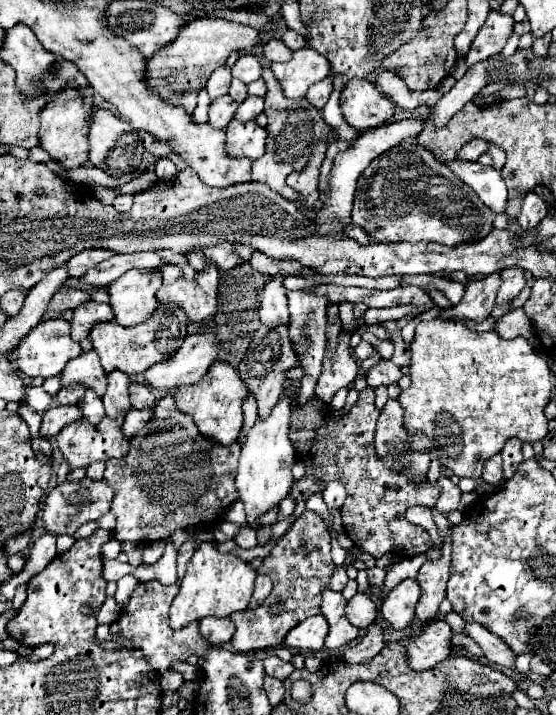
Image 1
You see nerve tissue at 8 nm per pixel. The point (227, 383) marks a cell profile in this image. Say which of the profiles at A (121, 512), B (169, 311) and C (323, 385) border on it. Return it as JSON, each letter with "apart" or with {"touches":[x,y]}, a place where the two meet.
{"A":{"touches":[191,419]},"B":"apart","C":"apart"}

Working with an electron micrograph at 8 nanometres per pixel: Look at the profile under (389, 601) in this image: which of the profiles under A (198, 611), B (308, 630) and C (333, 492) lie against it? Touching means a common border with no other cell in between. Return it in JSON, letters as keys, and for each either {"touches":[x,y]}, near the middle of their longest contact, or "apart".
{"A":"apart","B":"apart","C":"apart"}

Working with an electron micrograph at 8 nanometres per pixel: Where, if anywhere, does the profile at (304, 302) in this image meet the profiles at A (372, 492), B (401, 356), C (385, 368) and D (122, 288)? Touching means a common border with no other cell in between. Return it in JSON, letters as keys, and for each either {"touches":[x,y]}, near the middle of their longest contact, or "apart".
{"A":{"touches":[295,403]},"B":"apart","C":"apart","D":"apart"}

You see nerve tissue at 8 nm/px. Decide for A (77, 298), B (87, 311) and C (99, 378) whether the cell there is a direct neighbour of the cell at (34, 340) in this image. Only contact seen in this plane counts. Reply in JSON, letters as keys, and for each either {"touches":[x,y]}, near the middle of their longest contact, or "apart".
{"A":{"touches":[51,318]},"B":{"touches":[70,334]},"C":{"touches":[70,360]}}

